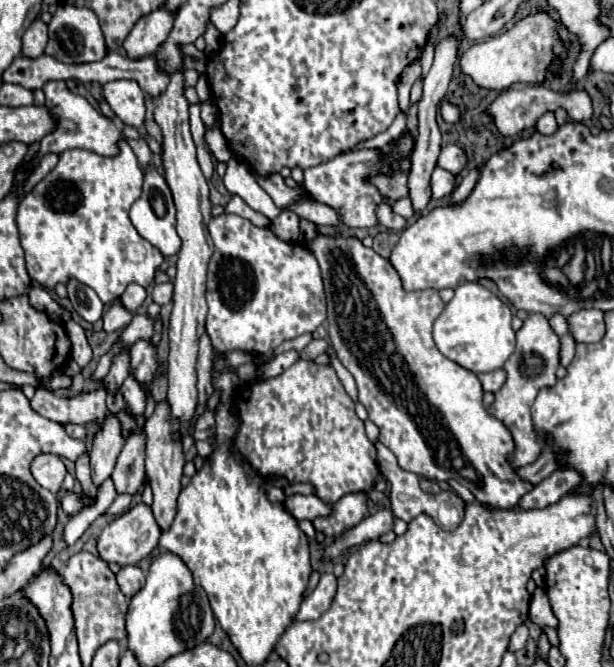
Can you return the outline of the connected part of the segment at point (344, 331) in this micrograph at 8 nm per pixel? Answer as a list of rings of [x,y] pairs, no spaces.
[[[318,234],[308,246],[320,264],[324,278],[332,348],[354,376],[358,398],[370,420],[380,428],[380,442],[394,452],[400,468],[436,482],[454,478],[466,486],[480,504],[488,504],[490,508],[518,508],[520,498],[534,486],[516,476],[516,466],[510,462],[514,452],[512,434],[484,408],[484,390],[480,388],[478,376],[446,358],[434,344],[432,324],[446,308],[438,292],[432,288],[406,292],[392,264],[372,248],[362,246],[356,238]]]

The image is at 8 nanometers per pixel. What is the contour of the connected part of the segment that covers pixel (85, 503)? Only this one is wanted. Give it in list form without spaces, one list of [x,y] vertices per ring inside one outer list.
[[[64,490],[62,496],[60,496],[60,504],[62,504],[62,510],[68,514],[68,516],[76,516],[80,514],[84,508],[92,506],[94,504],[94,498],[86,496],[84,492],[74,492],[74,490]]]

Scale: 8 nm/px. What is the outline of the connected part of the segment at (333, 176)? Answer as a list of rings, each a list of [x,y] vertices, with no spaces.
[[[358,150],[358,152],[342,152],[336,158],[322,162],[318,166],[304,170],[304,188],[312,200],[324,202],[332,206],[340,216],[344,216],[346,226],[354,228],[370,228],[376,226],[376,208],[384,204],[384,196],[370,182],[372,176],[394,176],[392,164],[384,158],[380,150]]]

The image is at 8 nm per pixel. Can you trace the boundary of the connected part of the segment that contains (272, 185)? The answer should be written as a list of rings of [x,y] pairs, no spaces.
[[[272,174],[272,176],[258,176],[258,184],[268,192],[268,196],[274,200],[278,208],[284,208],[292,202],[300,200],[300,188],[288,188],[284,184],[282,174]]]

